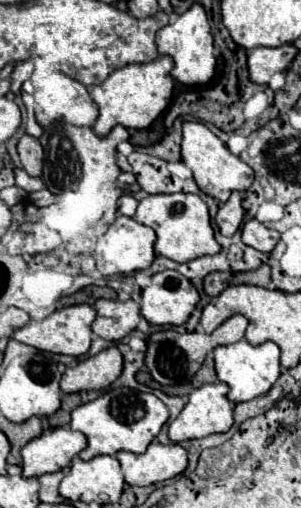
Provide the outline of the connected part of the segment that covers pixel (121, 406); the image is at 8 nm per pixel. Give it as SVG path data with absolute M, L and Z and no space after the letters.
M115 387L105 395L79 405L71 413L69 427L81 431L87 437L87 447L79 453L83 461L93 459L95 455L115 455L117 451L143 453L149 443L157 437L161 427L169 419L169 409L153 393L141 393L129 387Z

